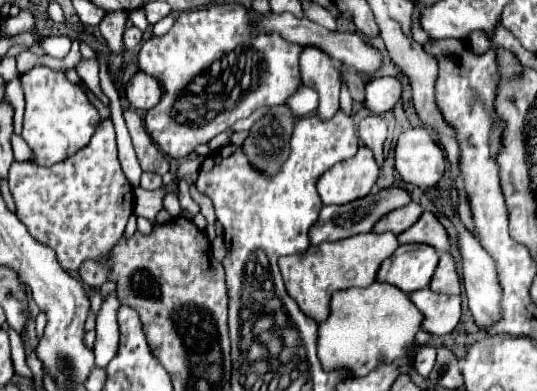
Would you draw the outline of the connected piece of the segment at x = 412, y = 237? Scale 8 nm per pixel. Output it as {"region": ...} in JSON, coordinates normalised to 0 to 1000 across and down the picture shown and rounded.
{"region":[[[791,540],[773,575],[765,575],[758,591],[739,601],[743,621],[791,621],[810,632],[814,642],[832,642],[836,637],[836,606],[825,575],[814,565],[814,555],[799,540]]]}

